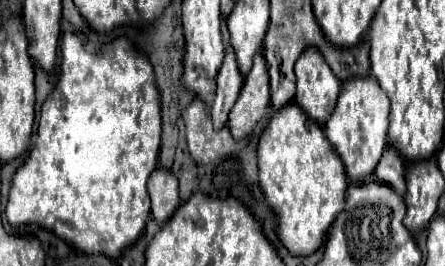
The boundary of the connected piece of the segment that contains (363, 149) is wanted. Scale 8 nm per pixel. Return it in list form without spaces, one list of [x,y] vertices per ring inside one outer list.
[[[367,75],[365,79],[347,79],[341,87],[337,107],[325,123],[325,135],[331,141],[333,149],[345,163],[347,177],[353,183],[367,181],[373,175],[381,153],[387,145],[387,127],[389,127],[389,99],[381,91],[379,83]]]

